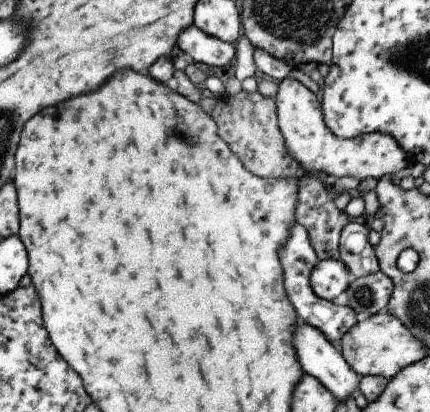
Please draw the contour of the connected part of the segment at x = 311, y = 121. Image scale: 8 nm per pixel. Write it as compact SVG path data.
M287 76L278 84L276 94L278 126L285 138L286 148L301 167L301 173L322 171L335 177L366 177L379 179L384 175L401 174L408 167L408 153L389 134L373 132L356 138L341 139L325 125L322 103L303 83Z

